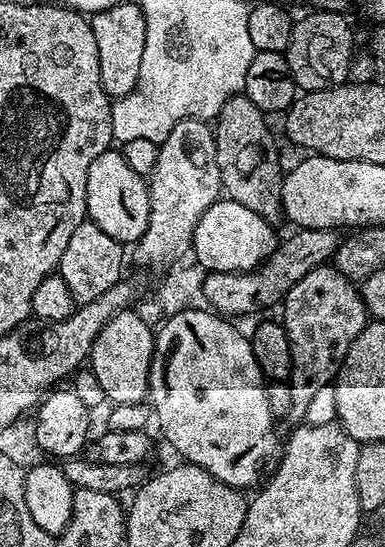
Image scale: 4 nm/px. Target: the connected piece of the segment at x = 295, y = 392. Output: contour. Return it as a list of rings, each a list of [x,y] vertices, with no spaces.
[[[333,266],[316,268],[307,278],[299,278],[285,295],[284,308],[283,323],[287,342],[291,342],[291,374],[287,381],[289,416],[297,420],[293,422],[301,422],[315,394],[338,379],[351,342],[365,328],[367,313],[358,285]]]

